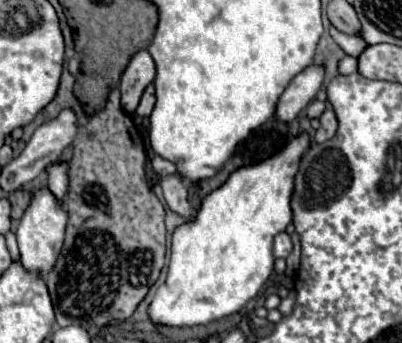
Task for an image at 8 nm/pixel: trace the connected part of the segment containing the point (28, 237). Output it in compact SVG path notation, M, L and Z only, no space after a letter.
M39 185L31 197L29 207L25 209L19 227L17 227L17 243L19 243L19 251L21 251L21 263L25 269L29 271L37 271L39 275L47 275L55 261L57 255L63 247L63 239L65 239L65 225L67 225L67 211L63 209L63 205L59 203L59 199L49 191L47 185Z

